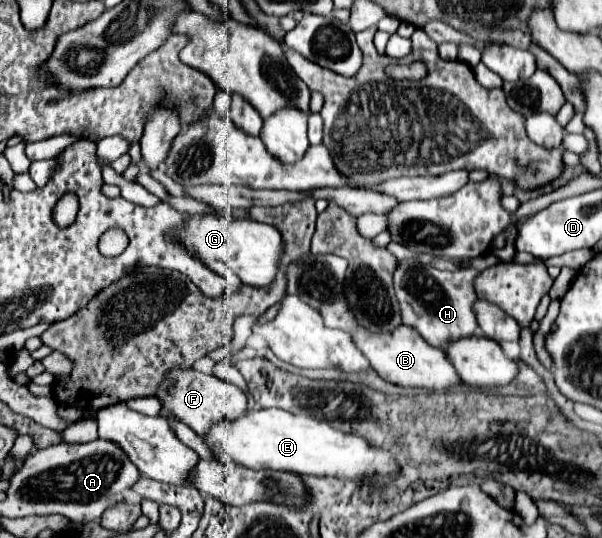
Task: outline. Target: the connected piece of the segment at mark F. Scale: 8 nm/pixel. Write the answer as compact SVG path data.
M172 369L166 373L166 381L170 383L168 387L164 385L164 381L160 383L156 397L162 401L162 407L166 413L170 413L176 421L182 421L186 425L190 425L198 435L204 435L214 421L220 419L238 419L242 417L248 407L246 407L246 395L232 383L226 383L214 375L204 375L196 369Z

